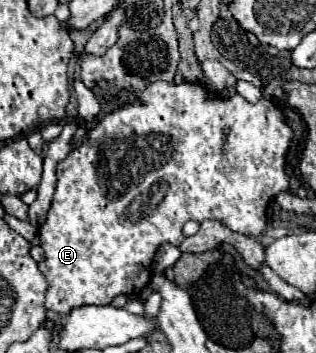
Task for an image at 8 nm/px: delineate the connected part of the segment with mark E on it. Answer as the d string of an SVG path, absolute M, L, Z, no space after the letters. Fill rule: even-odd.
M116 45L110 47L100 57L82 53L80 55L80 67L82 67L82 83L86 83L88 87L94 87L94 83L100 81L100 79L114 81L118 87L128 89L132 97L140 99L142 105L138 105L138 107L136 105L118 107L116 111L106 115L88 133L86 141L80 147L74 147L68 153L68 157L58 163L58 169L56 169L58 185L56 185L56 191L54 191L54 197L52 197L52 205L50 205L46 223L40 227L40 241L42 241L42 249L46 253L46 261L40 263L38 267L40 267L40 271L44 273L44 277L48 279L48 285L50 285L50 289L46 293L46 309L52 309L52 311L60 313L62 317L68 317L72 309L78 309L78 307L84 307L84 305L110 305L110 301L116 295L120 295L120 293L138 295L140 289L150 283L152 257L154 257L156 249L162 243L172 243L172 245L180 247L182 241L184 241L182 227L190 219L194 219L198 223L208 221L208 219L218 219L218 221L224 221L236 233L244 233L244 235L252 235L252 237L262 235L266 225L268 225L268 219L266 219L266 205L268 205L268 201L274 195L278 195L282 191L288 191L288 179L286 179L286 171L284 171L284 157L286 157L286 151L290 147L290 141L292 141L292 129L284 123L282 113L272 105L272 101L260 99L260 103L252 105L246 99L242 99L238 93L232 99L218 99L204 85L192 85L192 83L176 85L176 83L162 83L162 81L158 81L158 83L146 85L144 79L140 79L140 77L136 77L136 75L126 71L126 67L122 65L122 49L116 47ZM224 125L230 127L228 139L224 139L224 135L222 135L222 127Z

